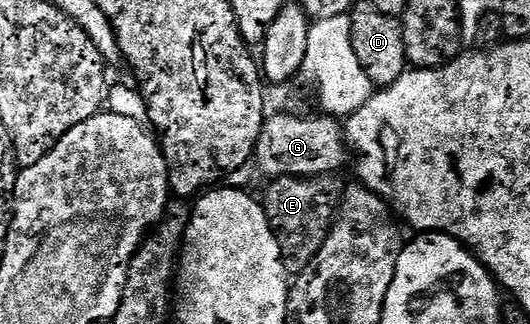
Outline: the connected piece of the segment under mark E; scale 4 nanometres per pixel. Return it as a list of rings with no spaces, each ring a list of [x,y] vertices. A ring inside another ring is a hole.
[[[332,176],[319,178],[278,178],[267,183],[268,191],[262,197],[262,205],[268,224],[280,245],[284,267],[289,272],[307,268],[322,248],[328,231],[338,213],[342,201],[342,186]]]

